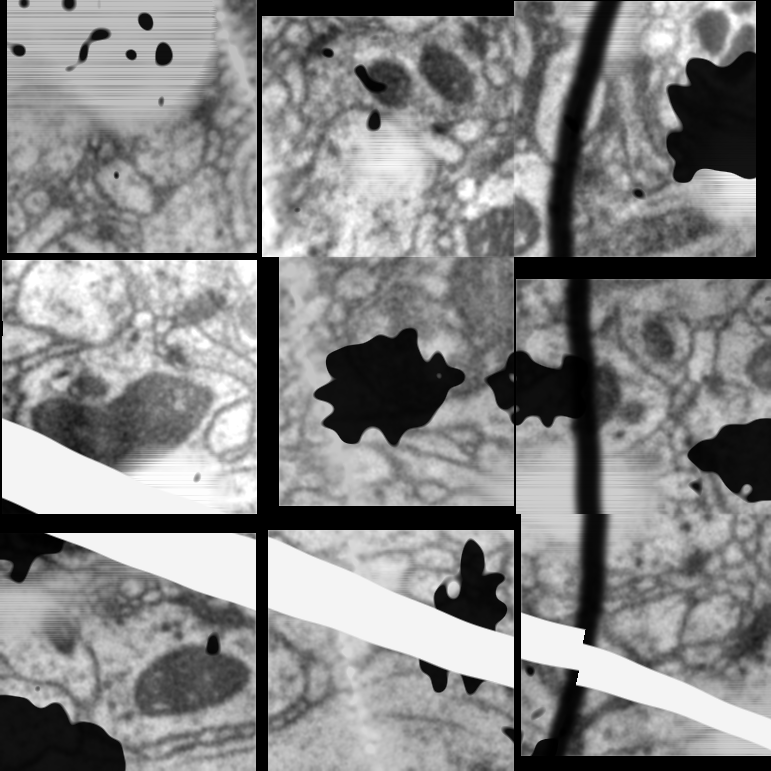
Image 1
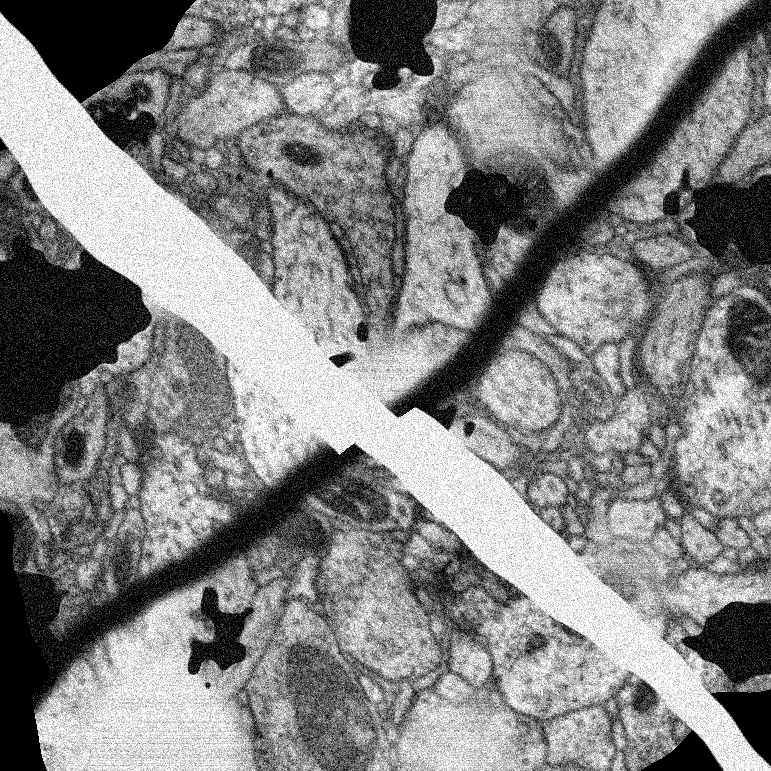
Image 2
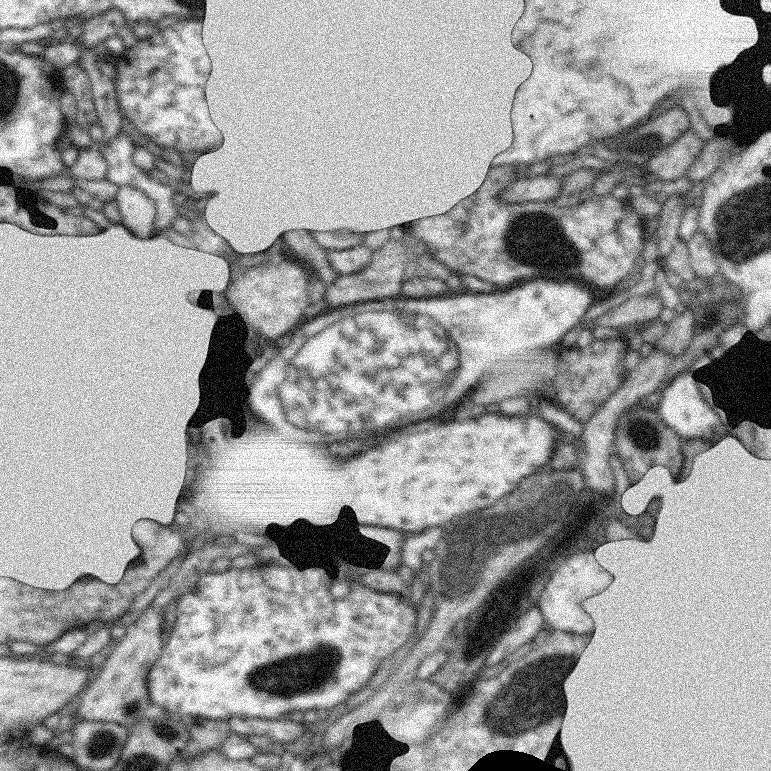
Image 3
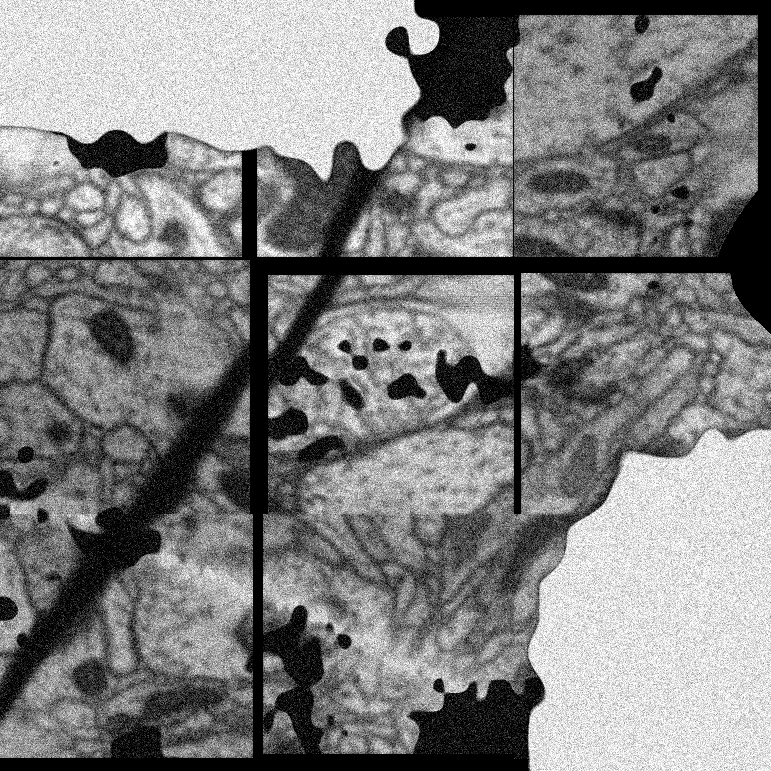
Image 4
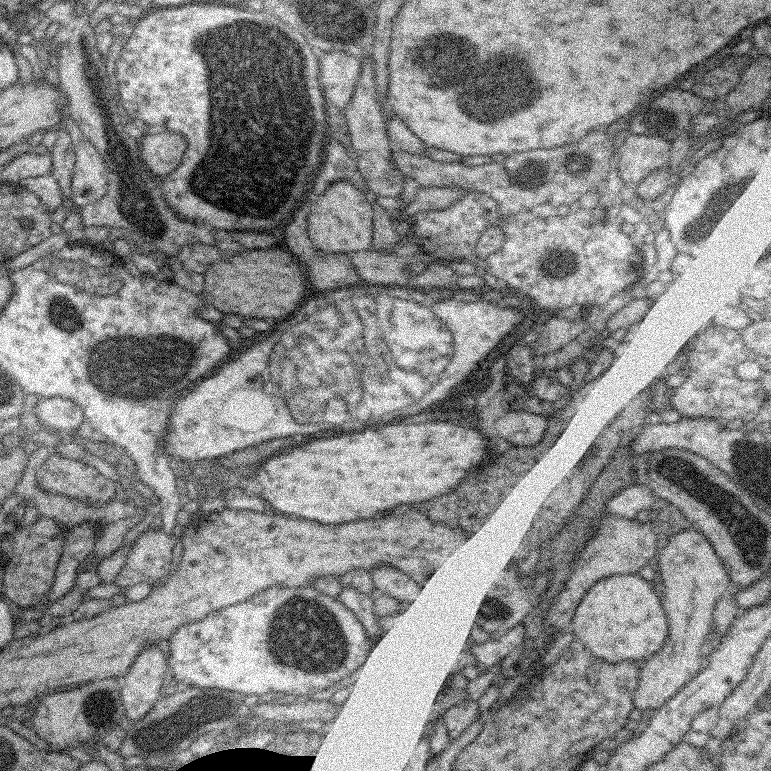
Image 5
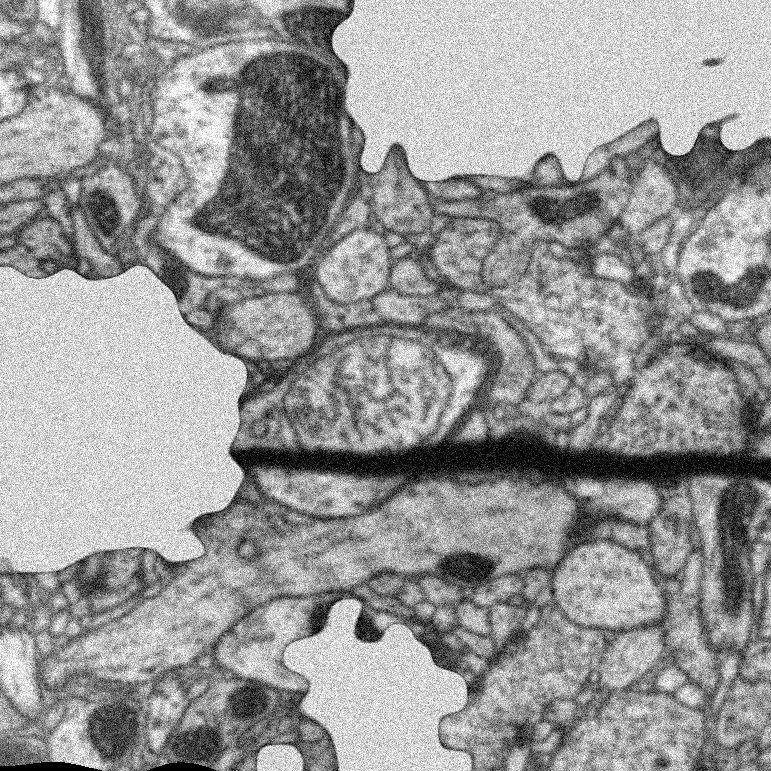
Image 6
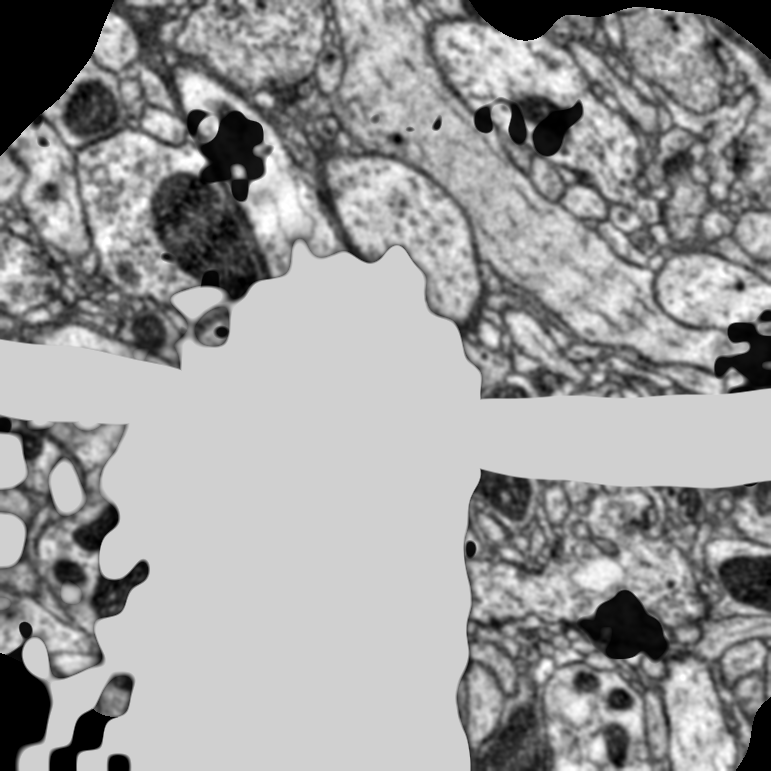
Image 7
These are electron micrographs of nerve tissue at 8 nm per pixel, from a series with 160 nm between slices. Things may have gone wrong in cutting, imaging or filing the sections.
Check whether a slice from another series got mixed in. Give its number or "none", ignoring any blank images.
1

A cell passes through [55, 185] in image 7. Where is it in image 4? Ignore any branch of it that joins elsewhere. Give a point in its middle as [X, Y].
[6, 347]

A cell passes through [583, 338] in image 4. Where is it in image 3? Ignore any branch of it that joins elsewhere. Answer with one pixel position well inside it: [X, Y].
[636, 309]

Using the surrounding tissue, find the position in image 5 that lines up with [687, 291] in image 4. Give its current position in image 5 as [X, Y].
[658, 263]

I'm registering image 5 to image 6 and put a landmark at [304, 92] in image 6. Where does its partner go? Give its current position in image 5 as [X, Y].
[277, 60]

